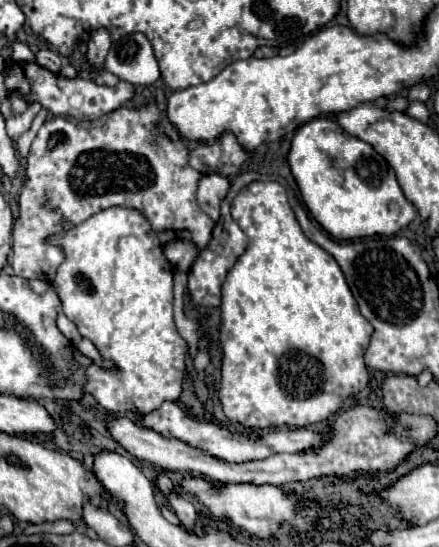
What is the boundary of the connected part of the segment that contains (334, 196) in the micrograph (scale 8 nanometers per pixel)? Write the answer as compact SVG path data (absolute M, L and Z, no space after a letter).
M314 118L296 130L288 164L310 214L336 240L394 236L416 216L414 204L406 200L388 162L370 144L350 136L328 118Z

